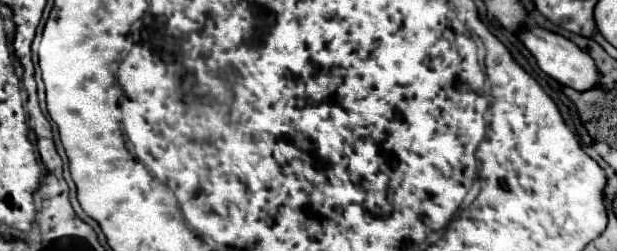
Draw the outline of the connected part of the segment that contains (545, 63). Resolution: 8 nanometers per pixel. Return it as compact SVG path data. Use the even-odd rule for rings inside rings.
M528 25L526 31L522 29L520 33L520 39L522 43L526 45L526 49L536 57L538 61L538 67L550 75L552 79L560 81L562 85L566 87L572 87L576 91L588 91L588 89L594 89L598 83L600 83L600 73L596 69L596 63L594 59L590 59L590 55L586 51L582 51L576 43L572 43L570 39L558 35L558 33L552 33L552 31L546 31L546 29L540 29L540 27L534 27L534 25Z

